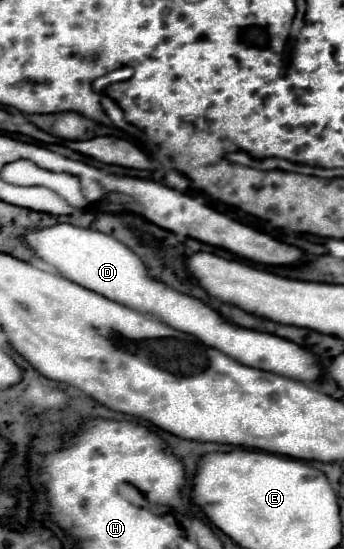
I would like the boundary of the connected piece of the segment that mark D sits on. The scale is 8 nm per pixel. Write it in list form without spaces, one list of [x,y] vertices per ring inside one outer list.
[[[58,223],[42,231],[26,233],[26,243],[36,253],[36,257],[54,265],[62,277],[110,301],[136,309],[140,313],[154,313],[166,325],[178,331],[186,331],[188,335],[194,335],[198,341],[230,355],[232,359],[238,359],[240,363],[246,363],[250,367],[258,367],[264,371],[272,371],[278,375],[286,375],[298,381],[308,381],[308,383],[314,383],[322,373],[316,357],[308,349],[270,333],[258,333],[258,331],[234,327],[228,321],[224,321],[220,313],[212,309],[210,305],[190,295],[178,293],[160,281],[150,279],[144,261],[112,235],[106,235],[94,229],[82,229],[68,223]]]

